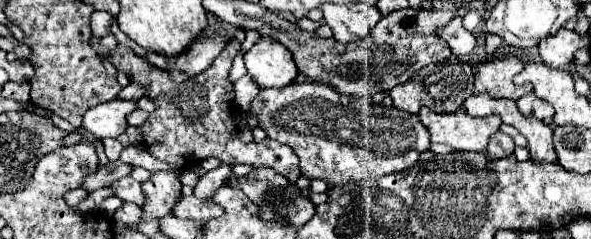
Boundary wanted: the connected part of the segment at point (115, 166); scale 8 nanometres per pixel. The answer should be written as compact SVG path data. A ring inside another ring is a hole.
M120 160L108 162L108 166L100 166L96 174L88 176L82 186L84 186L88 192L94 192L94 190L98 190L98 188L106 188L108 184L118 182L120 178L128 176L130 172L132 172L132 166L130 166L130 164L124 164L124 162L120 162Z

